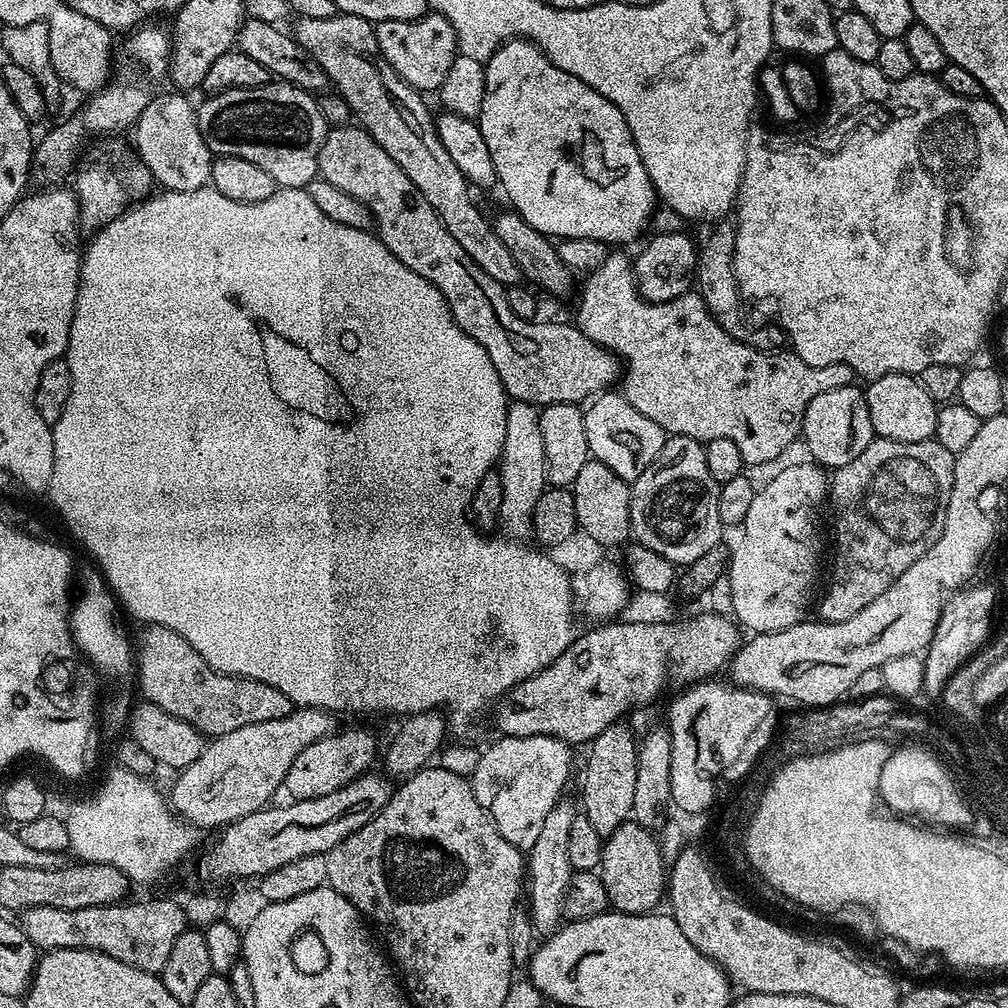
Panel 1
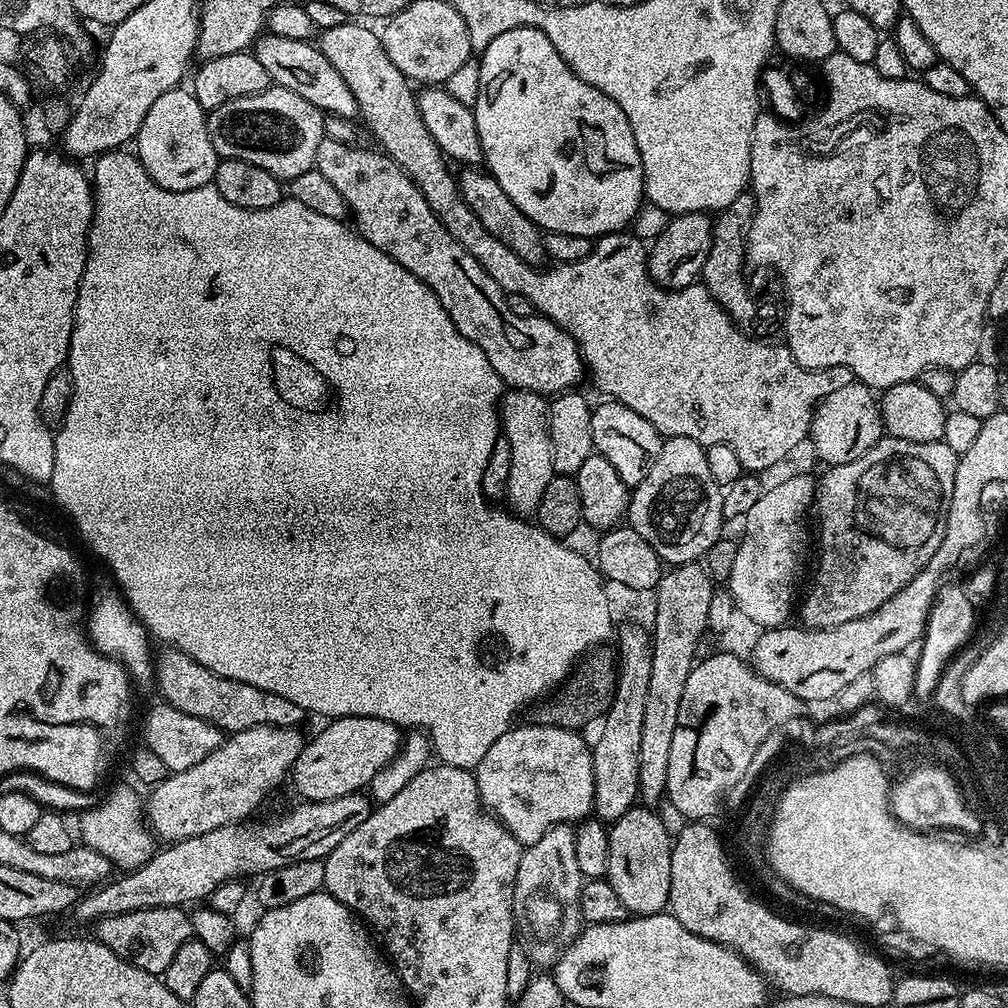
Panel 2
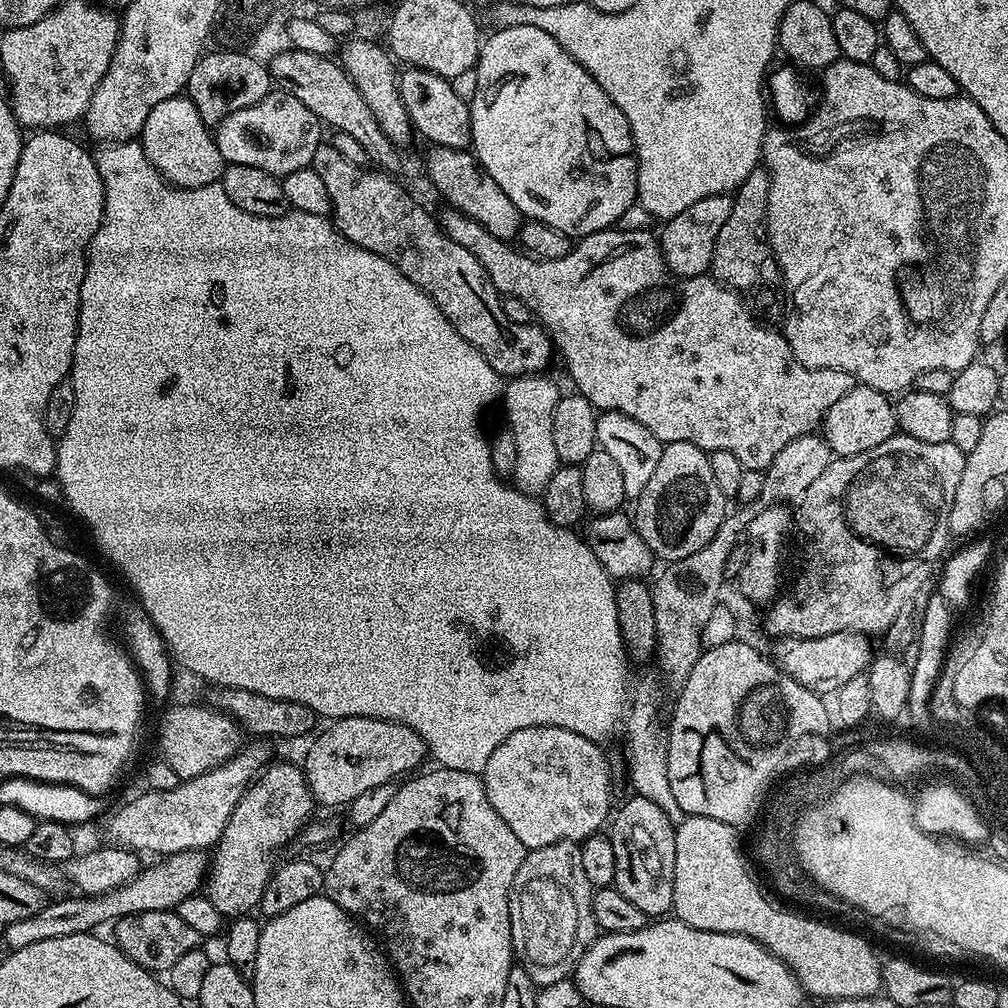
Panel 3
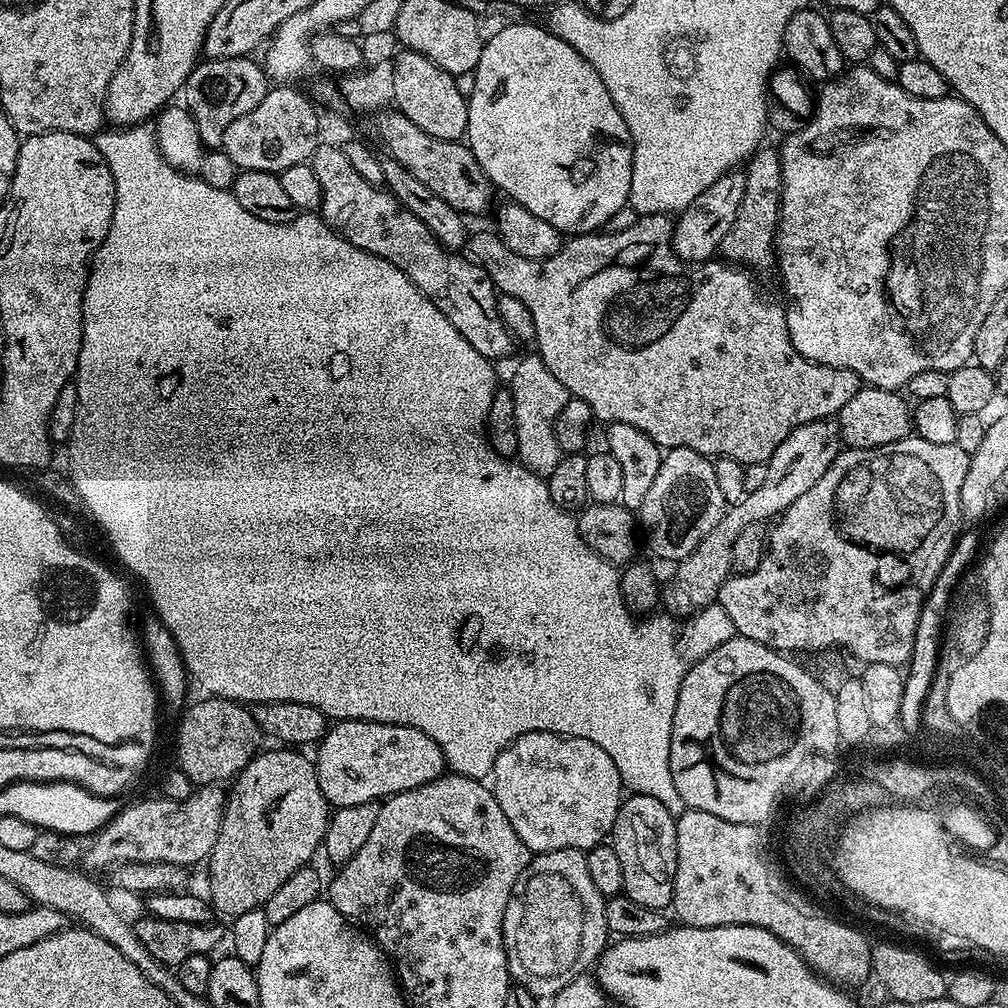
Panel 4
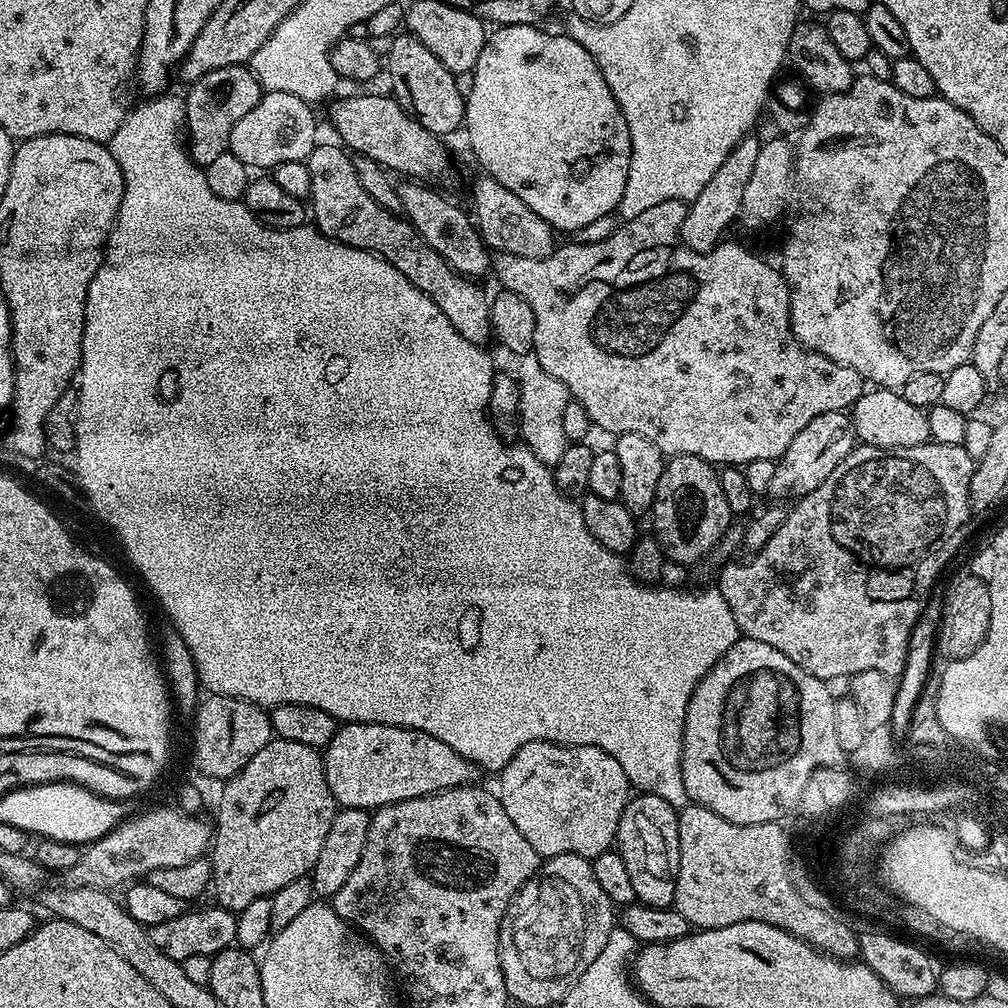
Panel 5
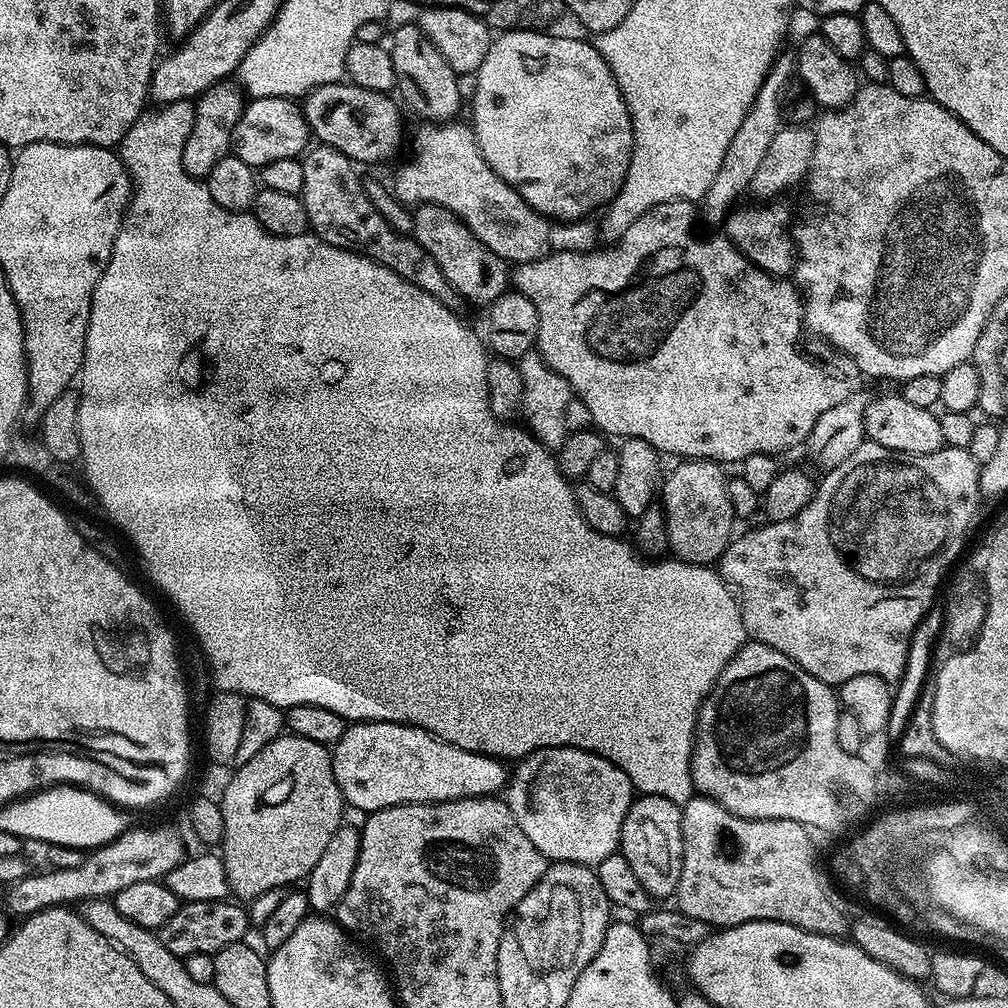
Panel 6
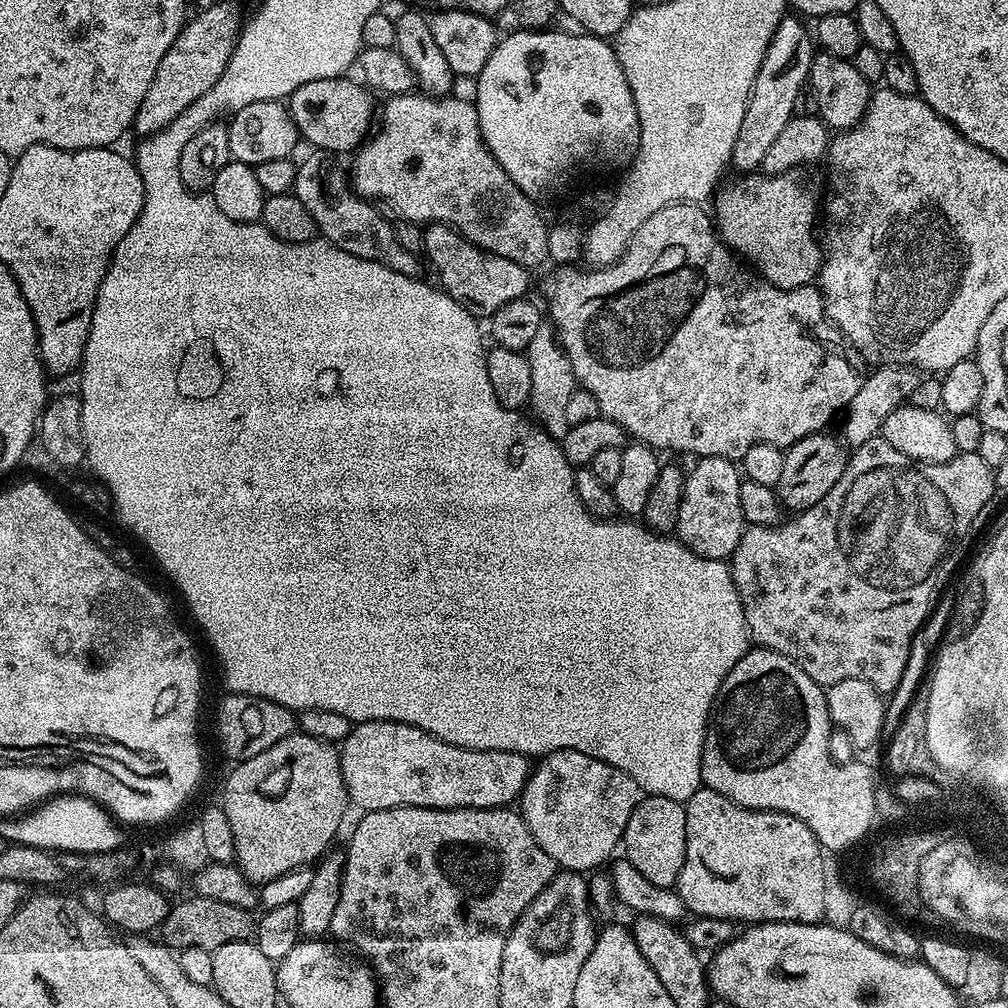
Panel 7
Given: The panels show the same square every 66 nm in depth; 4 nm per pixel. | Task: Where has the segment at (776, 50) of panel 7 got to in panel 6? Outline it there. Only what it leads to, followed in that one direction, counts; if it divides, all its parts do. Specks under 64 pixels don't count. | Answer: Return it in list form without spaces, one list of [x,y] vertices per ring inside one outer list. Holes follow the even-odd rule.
[[[777,55],[770,66],[754,102],[746,110],[746,118],[742,118],[742,126],[738,126],[738,131],[734,133],[734,138],[730,141],[725,156],[722,157],[722,166],[718,166],[718,174],[714,174],[714,182],[710,182],[710,190],[706,190],[702,201],[703,223],[705,220],[708,224],[720,226],[728,219],[728,213],[739,201],[736,199],[751,189],[754,173],[766,155],[766,149],[770,147],[774,134],[778,134],[778,130],[782,127],[782,105],[786,99],[784,91],[787,90],[792,76],[794,80],[797,75],[795,55],[784,55]]]

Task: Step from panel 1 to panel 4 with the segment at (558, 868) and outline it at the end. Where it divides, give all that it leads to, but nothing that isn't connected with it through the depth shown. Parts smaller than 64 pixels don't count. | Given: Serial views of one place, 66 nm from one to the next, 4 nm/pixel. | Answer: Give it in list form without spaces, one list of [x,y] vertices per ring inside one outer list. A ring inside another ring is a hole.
[[[579,848],[537,853],[512,891],[504,915],[504,949],[508,975],[519,987],[537,998],[551,998],[574,978],[585,975],[599,961],[610,943],[606,926],[605,897],[587,872],[586,854]]]

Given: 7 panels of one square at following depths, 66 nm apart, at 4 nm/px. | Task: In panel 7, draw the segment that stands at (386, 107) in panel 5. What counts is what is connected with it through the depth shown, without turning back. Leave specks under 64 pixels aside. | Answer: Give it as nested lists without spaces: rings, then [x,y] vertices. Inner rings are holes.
[[[347,75],[318,78],[316,84],[298,86],[298,90],[287,97],[286,107],[292,115],[296,131],[312,143],[313,149],[333,154],[352,154],[368,139],[378,116],[378,104],[372,101],[373,93],[366,90],[363,83],[348,84],[348,79]]]

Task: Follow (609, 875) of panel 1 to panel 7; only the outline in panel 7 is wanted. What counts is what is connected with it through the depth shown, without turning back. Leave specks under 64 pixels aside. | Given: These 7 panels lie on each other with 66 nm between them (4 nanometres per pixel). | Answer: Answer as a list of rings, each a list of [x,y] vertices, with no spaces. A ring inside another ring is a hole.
[[[645,795],[626,822],[623,855],[654,886],[672,888],[680,877],[686,858],[686,814],[684,804],[670,796]]]

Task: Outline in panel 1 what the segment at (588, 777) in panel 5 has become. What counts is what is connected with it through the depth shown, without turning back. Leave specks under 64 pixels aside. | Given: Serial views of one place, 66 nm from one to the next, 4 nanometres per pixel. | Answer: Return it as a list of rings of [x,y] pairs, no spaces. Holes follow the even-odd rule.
[[[501,735],[500,740],[496,740],[488,749],[483,749],[480,752],[480,761],[478,766],[473,770],[470,777],[470,783],[472,785],[472,793],[474,798],[478,798],[478,806],[482,806],[482,810],[485,814],[491,818],[492,825],[498,830],[498,834],[502,834],[502,838],[506,838],[506,842],[510,842],[515,848],[521,850],[529,850],[535,844],[541,833],[542,824],[546,821],[546,814],[554,810],[554,806],[558,804],[562,797],[565,795],[564,787],[568,784],[568,775],[572,772],[572,752],[573,749],[569,746],[565,740],[559,740],[553,736],[505,736]]]

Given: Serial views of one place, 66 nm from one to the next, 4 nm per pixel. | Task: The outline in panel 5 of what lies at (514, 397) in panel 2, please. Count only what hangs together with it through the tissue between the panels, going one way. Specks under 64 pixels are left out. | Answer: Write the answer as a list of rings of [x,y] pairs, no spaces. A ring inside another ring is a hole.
[[[535,354],[519,357],[517,364],[520,365],[514,369],[514,375],[520,395],[519,439],[535,459],[543,464],[555,466],[558,458],[562,458],[563,452],[568,449],[570,443],[566,438],[566,430],[562,427],[562,414],[570,403],[568,391],[566,386],[562,386],[562,382],[558,382],[558,378],[542,370]]]

